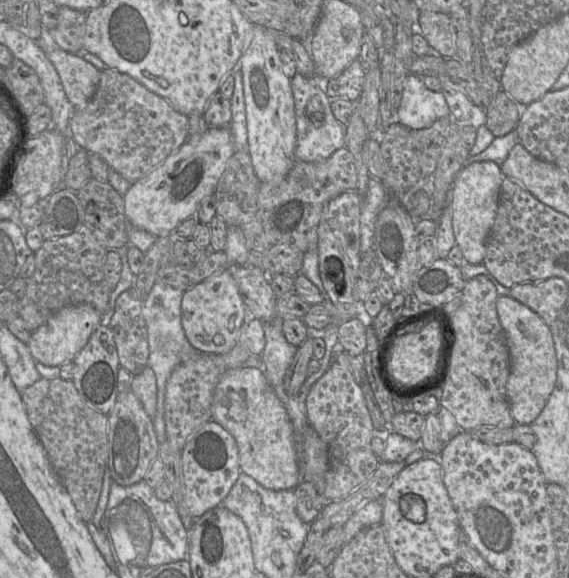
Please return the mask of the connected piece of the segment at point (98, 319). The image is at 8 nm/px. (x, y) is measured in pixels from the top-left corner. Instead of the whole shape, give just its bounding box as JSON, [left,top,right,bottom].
[26,303,103,367]

